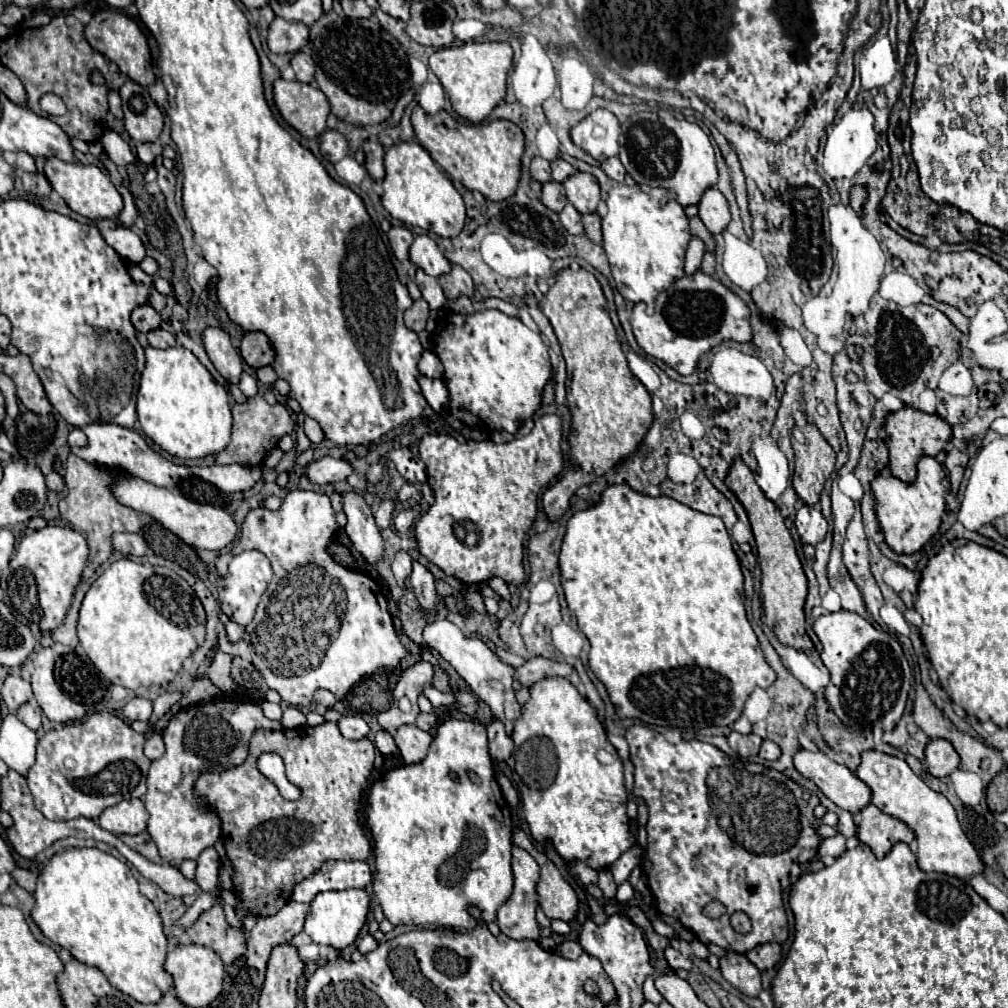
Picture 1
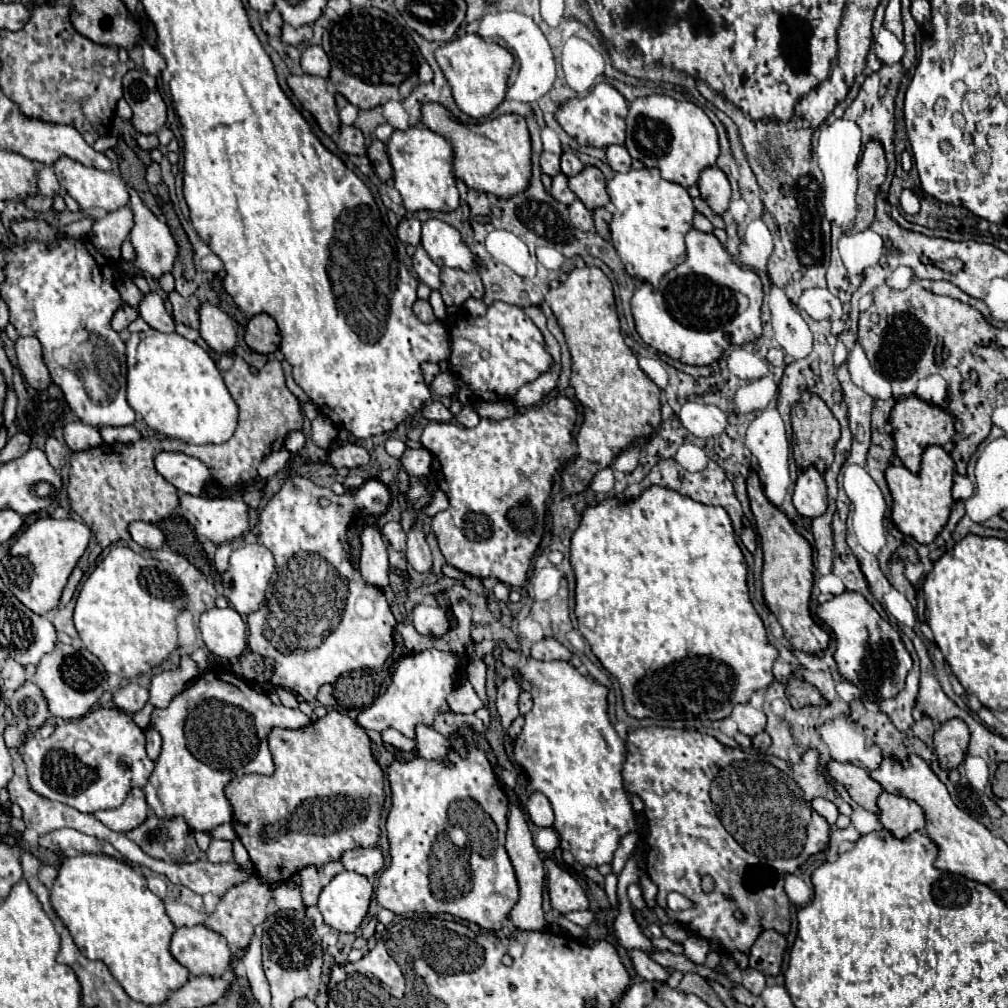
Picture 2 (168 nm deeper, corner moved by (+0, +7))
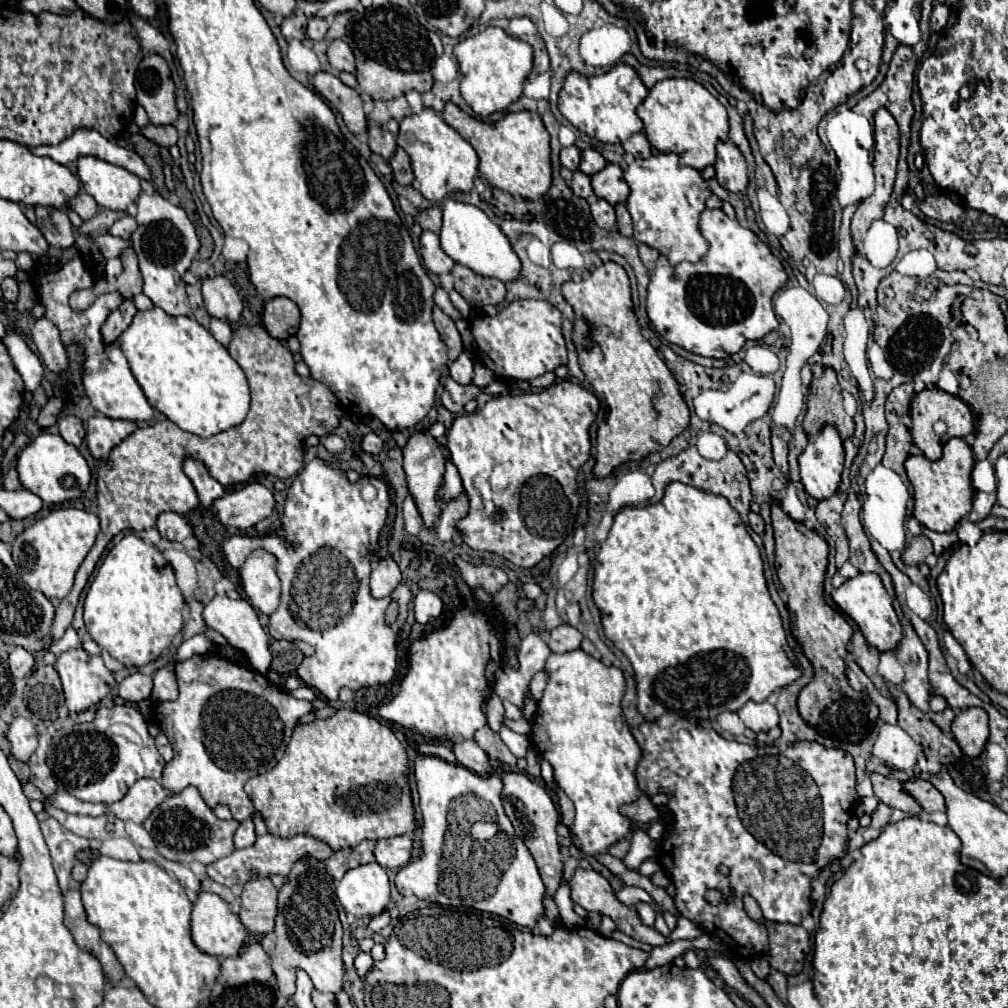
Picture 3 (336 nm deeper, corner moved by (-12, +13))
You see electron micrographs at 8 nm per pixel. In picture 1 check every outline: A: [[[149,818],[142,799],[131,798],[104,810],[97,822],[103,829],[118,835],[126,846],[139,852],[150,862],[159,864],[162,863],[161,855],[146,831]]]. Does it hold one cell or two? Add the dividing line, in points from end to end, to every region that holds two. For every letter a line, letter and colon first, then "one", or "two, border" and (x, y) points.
A: two, border (146, 831), (133, 834), (117, 834)

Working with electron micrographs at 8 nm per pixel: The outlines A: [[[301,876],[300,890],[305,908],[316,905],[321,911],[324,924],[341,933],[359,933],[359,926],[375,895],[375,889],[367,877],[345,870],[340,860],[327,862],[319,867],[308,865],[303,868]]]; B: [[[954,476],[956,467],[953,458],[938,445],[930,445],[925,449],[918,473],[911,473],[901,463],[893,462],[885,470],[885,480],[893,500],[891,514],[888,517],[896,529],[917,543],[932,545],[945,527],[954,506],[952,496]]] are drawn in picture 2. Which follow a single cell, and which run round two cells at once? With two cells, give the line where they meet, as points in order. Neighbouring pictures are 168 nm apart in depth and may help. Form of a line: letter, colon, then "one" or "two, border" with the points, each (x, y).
A: two, border (344, 870), (339, 872), (320, 891), (316, 904)
B: one

